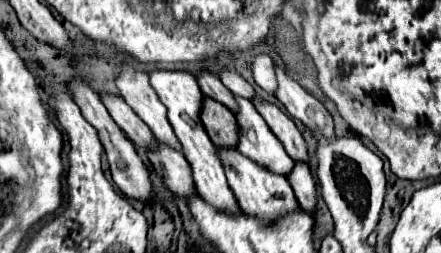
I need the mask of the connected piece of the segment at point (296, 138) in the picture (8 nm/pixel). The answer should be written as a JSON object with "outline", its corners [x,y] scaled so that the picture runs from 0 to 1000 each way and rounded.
{"outline":[[[580,387],[576,419],[590,443],[590,458],[603,474],[603,490],[612,498],[612,514],[626,530],[626,545],[639,561],[639,577],[649,585],[653,617],[667,625],[671,640],[698,648],[703,640],[698,577],[694,577],[680,514],[671,506],[667,474],[658,458],[649,458],[644,443],[635,443],[621,411],[599,403],[594,387]]]}

